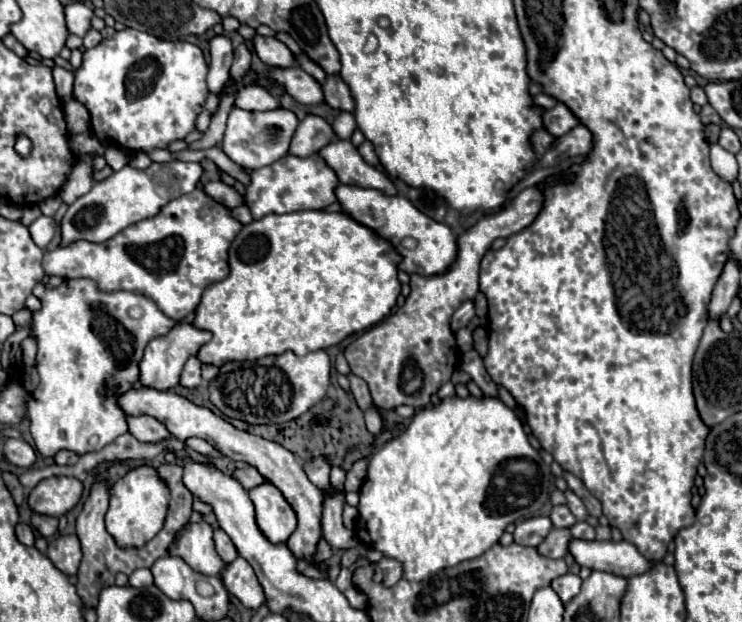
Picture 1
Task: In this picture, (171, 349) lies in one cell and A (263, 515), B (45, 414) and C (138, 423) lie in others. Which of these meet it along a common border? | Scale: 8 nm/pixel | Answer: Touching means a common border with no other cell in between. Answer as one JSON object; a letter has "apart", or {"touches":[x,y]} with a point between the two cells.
{"A":"apart","B":{"touches":[147,344]},"C":"apart"}

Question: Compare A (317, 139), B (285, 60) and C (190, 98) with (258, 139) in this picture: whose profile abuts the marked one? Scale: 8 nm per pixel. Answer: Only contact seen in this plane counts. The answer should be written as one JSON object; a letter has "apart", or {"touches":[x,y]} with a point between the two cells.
{"A":{"touches":[292,137]},"B":"apart","C":"apart"}

